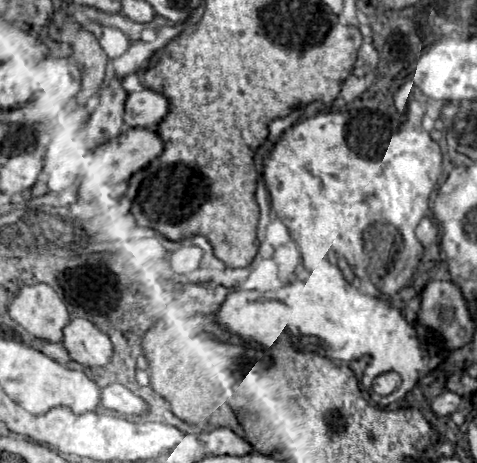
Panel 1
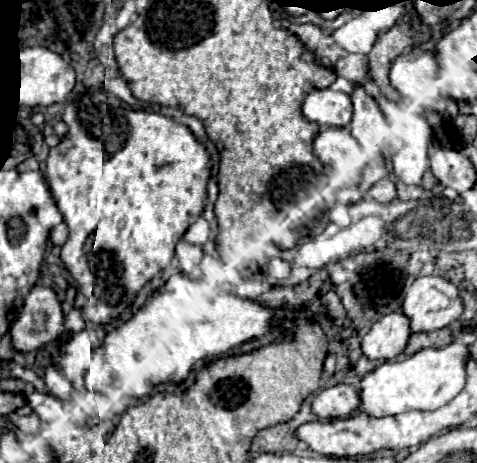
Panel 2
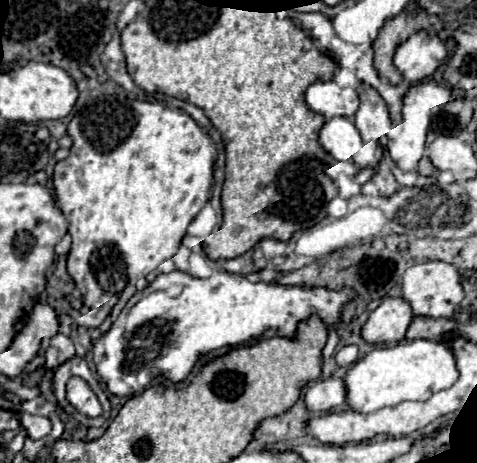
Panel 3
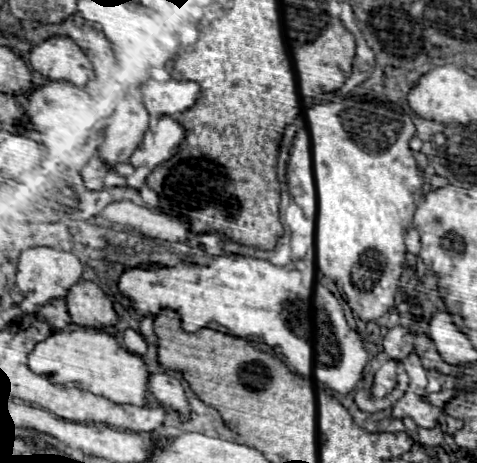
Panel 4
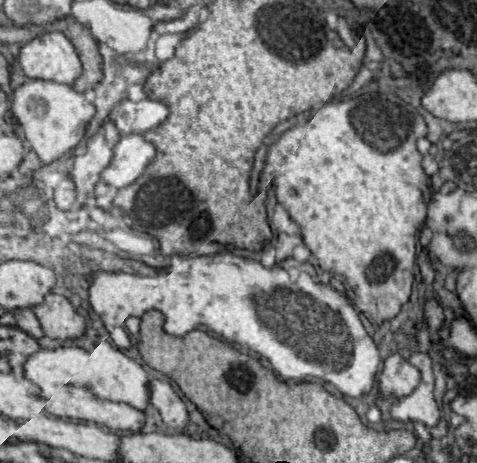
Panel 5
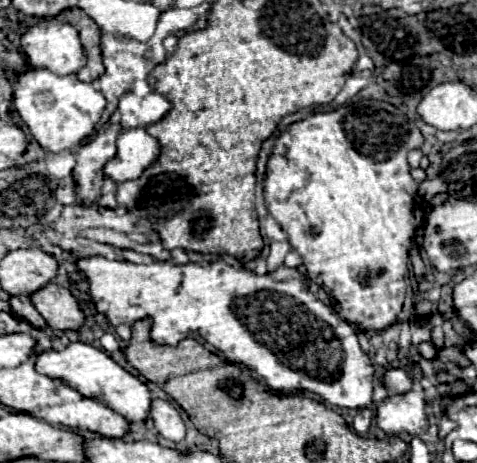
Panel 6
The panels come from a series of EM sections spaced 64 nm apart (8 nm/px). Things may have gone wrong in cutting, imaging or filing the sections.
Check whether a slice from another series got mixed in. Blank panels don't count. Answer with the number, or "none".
none

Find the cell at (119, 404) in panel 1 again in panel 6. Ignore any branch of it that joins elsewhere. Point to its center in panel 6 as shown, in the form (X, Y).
(166, 418)

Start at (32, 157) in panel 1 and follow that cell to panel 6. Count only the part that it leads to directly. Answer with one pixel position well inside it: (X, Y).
(7, 146)

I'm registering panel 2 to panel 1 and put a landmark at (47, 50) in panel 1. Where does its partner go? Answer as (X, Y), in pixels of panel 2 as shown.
(424, 47)

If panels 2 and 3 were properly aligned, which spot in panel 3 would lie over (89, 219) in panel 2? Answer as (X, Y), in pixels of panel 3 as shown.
(93, 230)

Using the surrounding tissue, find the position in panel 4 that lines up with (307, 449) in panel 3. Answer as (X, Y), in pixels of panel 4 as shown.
(177, 437)

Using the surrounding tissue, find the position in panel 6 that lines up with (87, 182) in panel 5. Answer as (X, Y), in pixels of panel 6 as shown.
(93, 174)

